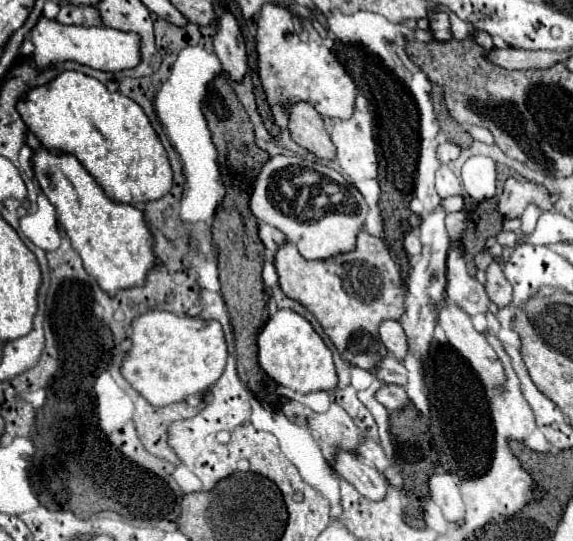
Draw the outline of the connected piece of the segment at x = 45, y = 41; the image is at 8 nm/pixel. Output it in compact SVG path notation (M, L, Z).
M40 17L40 21L30 33L30 39L36 47L32 61L38 71L52 67L56 63L74 61L80 65L88 65L92 69L116 73L124 69L134 69L140 63L140 35L118 31L106 25L76 27L76 25L62 25L58 21L48 21L46 17Z

